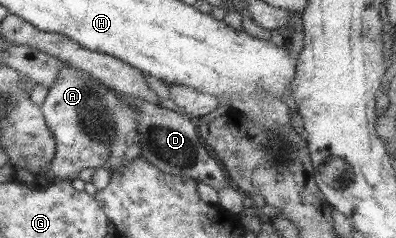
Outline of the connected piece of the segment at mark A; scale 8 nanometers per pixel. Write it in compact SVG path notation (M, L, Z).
M64 62L64 67L60 69L55 82L48 88L48 94L40 109L43 119L48 119L48 127L52 127L52 136L56 135L55 158L51 160L50 167L47 167L48 172L43 173L50 182L71 181L77 178L80 171L87 169L104 168L112 173L119 173L142 155L137 131L138 111L128 108L119 97L116 97L112 89L104 87L87 72L72 67L69 62Z

